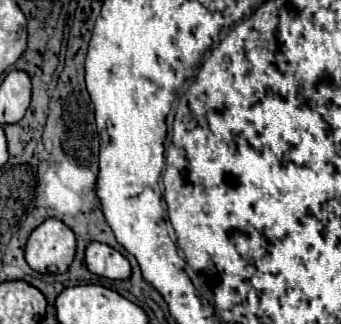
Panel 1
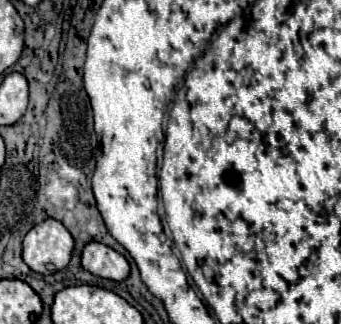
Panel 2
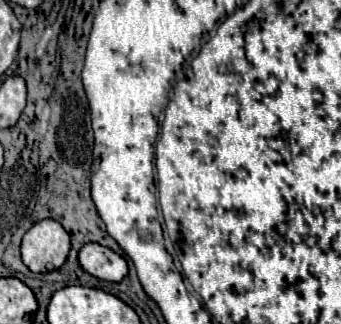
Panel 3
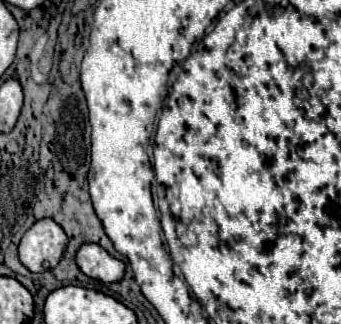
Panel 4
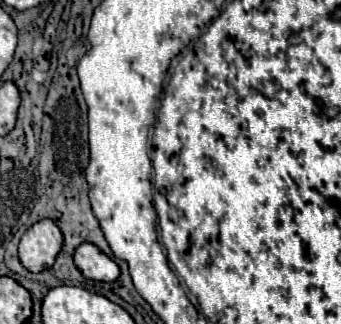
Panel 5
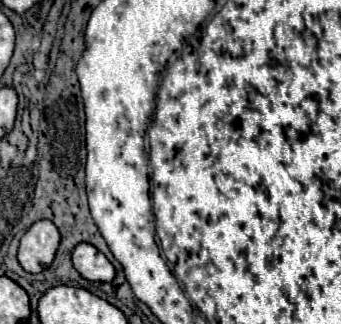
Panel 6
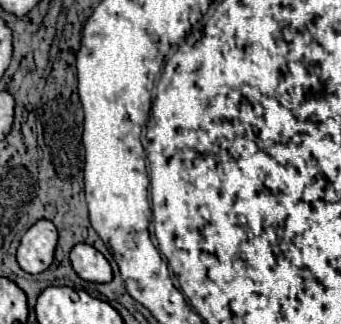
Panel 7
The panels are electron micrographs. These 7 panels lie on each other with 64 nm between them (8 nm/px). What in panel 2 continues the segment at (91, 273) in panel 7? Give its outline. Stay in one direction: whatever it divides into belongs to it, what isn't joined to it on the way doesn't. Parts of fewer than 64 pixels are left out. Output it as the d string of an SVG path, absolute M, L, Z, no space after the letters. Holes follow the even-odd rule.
M88 242L82 252L82 266L94 276L108 280L124 280L130 274L128 260L100 242Z

